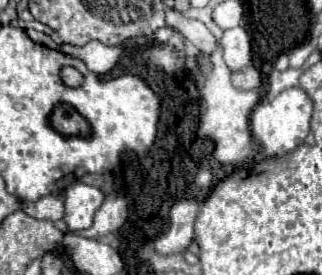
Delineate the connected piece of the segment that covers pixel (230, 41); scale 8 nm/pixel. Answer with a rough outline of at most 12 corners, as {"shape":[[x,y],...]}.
{"shape":[[242,27],[224,31],[220,45],[232,71],[252,63],[252,43]]}

